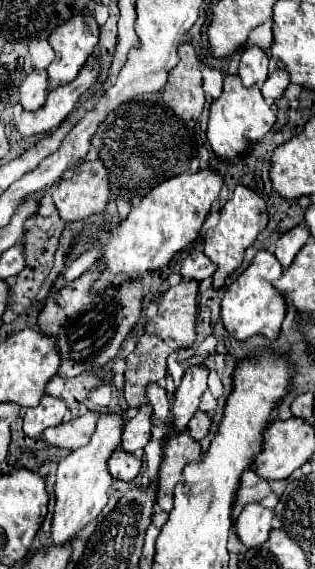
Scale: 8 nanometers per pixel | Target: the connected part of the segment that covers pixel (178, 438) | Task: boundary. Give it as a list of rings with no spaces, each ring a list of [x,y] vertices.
[[[173,422],[165,424],[163,444],[163,462],[159,470],[157,484],[157,504],[161,510],[169,512],[173,508],[173,490],[179,482],[183,482],[183,468],[187,462],[201,456],[199,442],[193,442],[189,430],[175,430]]]

